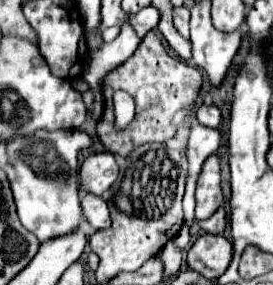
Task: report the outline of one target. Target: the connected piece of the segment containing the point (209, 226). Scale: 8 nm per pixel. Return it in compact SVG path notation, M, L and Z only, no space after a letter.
M218 208L210 218L200 220L198 224L200 224L202 230L206 230L210 234L222 234L224 228L226 228L226 210L224 208Z

